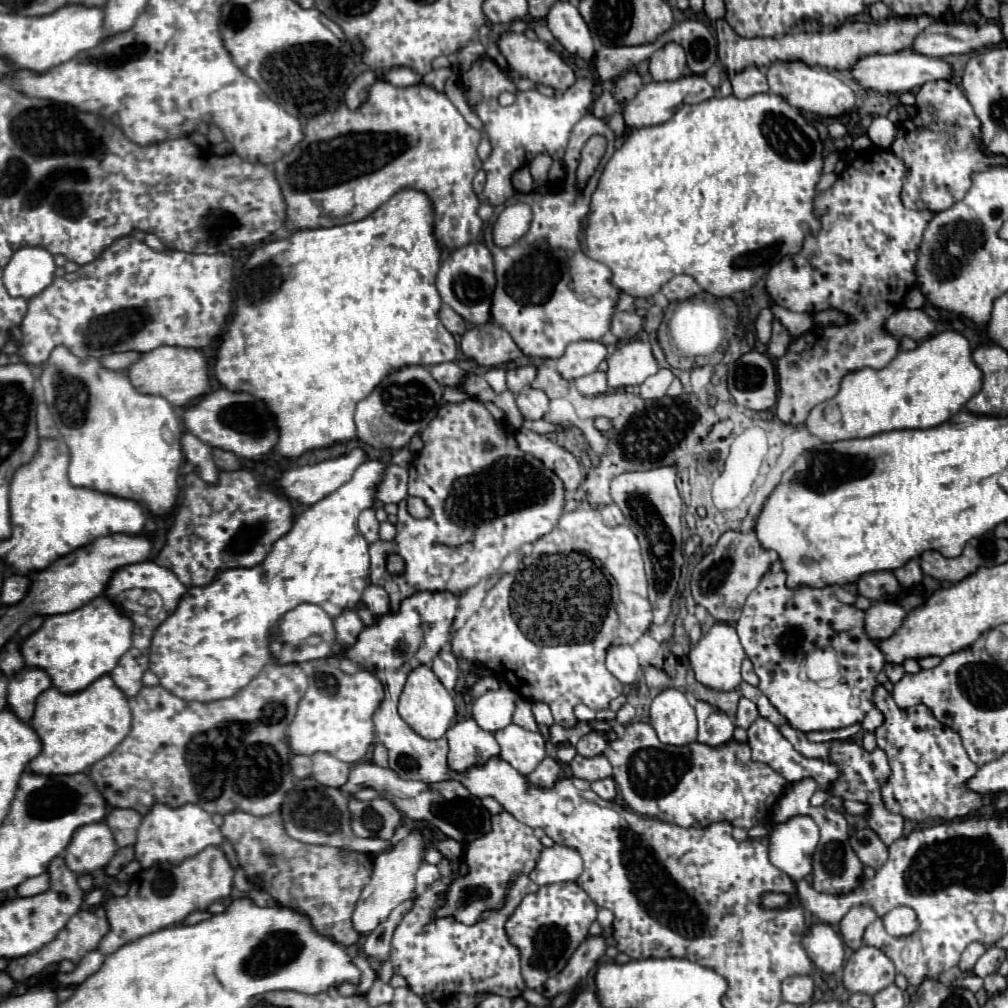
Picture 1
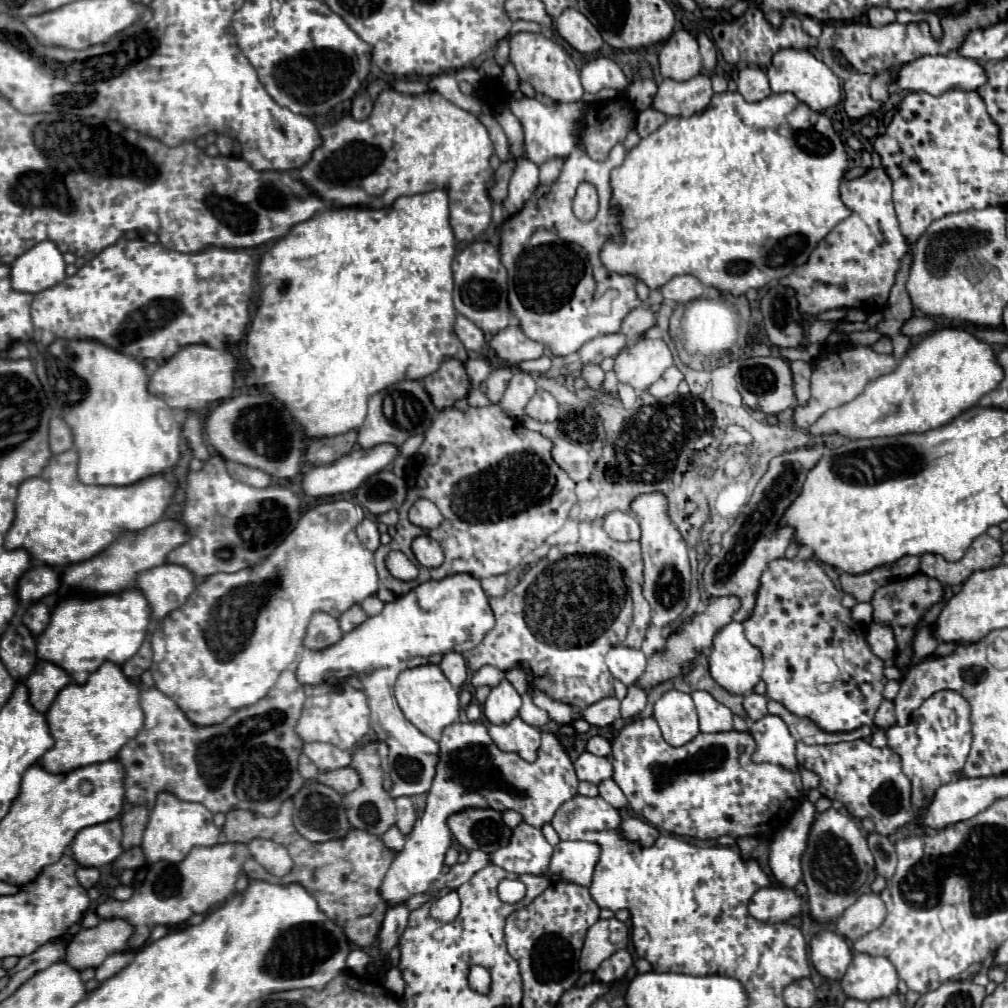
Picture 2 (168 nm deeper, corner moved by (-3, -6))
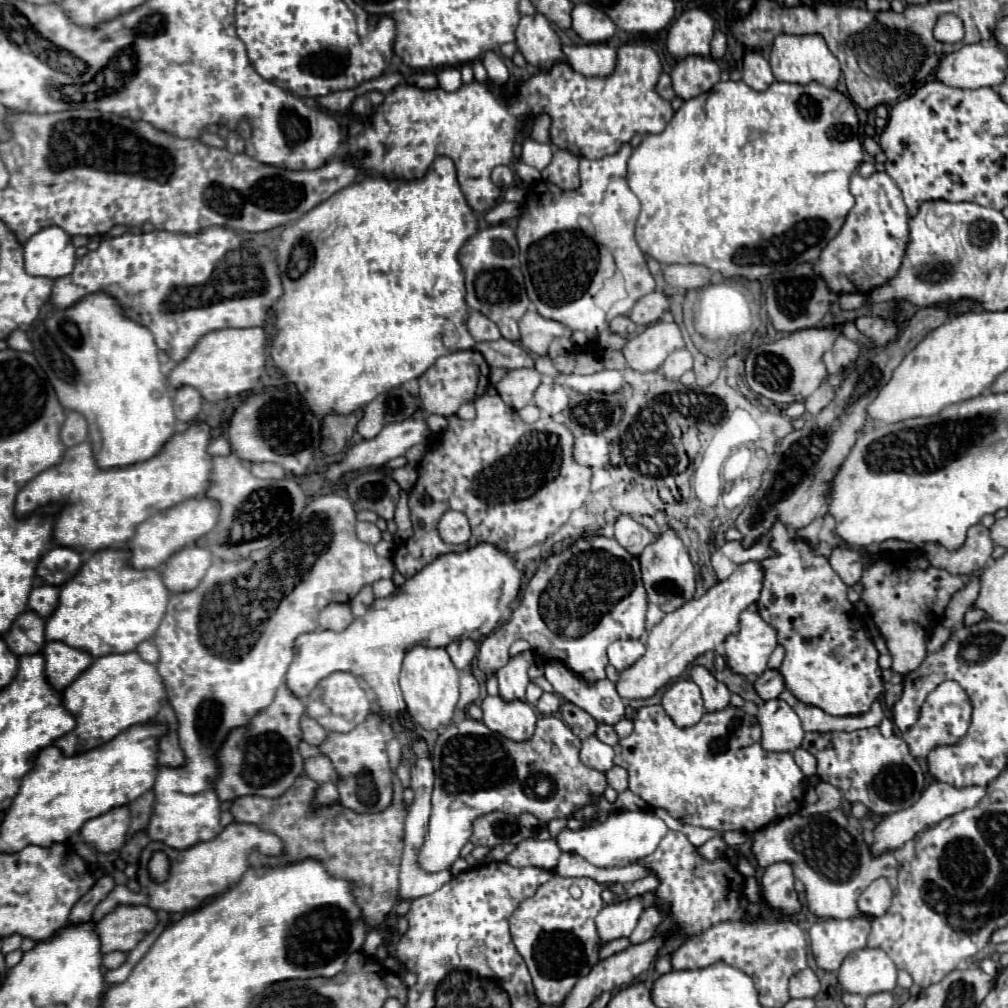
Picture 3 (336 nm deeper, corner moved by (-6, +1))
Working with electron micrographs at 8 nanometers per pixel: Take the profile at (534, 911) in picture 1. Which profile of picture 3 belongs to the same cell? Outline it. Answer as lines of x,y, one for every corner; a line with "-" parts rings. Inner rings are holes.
555,874
547,884
543,884
535,892
535,896
527,898
513,912
513,916
509,920
511,938
533,976
535,992
537,992
537,998
541,1004
561,1004
567,998
567,994
573,990
573,986
577,982
577,974
579,974
579,978
587,976
587,972
591,972
593,964
599,962
601,940
599,940
597,928
595,928
595,916
603,908
601,892
603,892
603,886
591,878
563,878
563,876

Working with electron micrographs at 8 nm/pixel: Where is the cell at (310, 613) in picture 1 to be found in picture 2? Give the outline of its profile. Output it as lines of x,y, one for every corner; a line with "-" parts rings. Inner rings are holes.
316,613
312,615
306,635
304,635
304,647
320,651
326,649
342,639
342,631
338,625
338,619
334,619
328,613

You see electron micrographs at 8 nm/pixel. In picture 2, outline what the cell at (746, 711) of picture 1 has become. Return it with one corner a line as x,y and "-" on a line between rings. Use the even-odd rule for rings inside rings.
750,693
744,697
744,709
748,713
748,719
750,721
756,721
756,719
762,719
768,711
766,711
766,703
768,703
768,697
766,695
756,695
756,693

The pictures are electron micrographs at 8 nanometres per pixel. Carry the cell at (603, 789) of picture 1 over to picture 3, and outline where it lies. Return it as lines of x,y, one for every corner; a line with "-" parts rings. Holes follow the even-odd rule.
613,766
607,774
607,784
617,790
617,792
623,792
629,788
629,776
627,776
627,770
625,768
619,768
619,766

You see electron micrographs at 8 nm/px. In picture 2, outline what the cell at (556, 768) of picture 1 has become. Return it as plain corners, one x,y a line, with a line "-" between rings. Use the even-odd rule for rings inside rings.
482,721
448,725
440,739
440,761
432,789
428,791
426,811
422,819
416,821
412,833
406,835
404,849
396,853
380,885
380,897
388,907
406,903
408,897
424,893
428,885
440,877
444,855
452,843
452,835
446,825
446,819
452,813
468,807
490,807
494,811
514,809
528,825
542,829
544,823
552,821
556,809
576,793
578,777
574,773
574,765
556,735
542,733
538,759
534,763
526,763
516,753
502,753
492,743
488,727

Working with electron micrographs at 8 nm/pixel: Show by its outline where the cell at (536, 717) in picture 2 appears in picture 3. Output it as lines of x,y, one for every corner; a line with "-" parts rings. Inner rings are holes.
543,692
543,696
537,702
537,710
541,714
557,714
559,706
561,706
561,698
557,694
551,694
551,692

